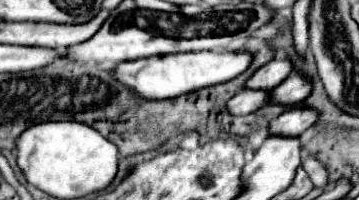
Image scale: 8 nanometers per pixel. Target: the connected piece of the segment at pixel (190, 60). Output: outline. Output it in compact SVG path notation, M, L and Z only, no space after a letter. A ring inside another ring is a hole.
M180 52L170 56L152 56L132 62L122 62L114 70L116 78L124 82L126 86L132 86L136 94L140 94L146 100L164 100L164 98L176 98L180 94L188 94L206 86L228 82L236 76L240 76L248 66L252 64L250 52Z

